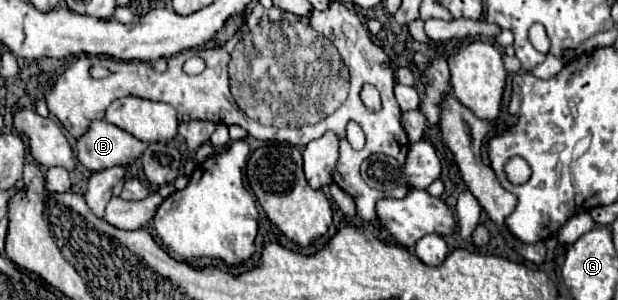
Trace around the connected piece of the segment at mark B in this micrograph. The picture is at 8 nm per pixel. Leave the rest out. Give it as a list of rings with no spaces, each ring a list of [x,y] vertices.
[[[97,121],[89,131],[77,139],[77,159],[89,171],[103,171],[115,165],[133,165],[146,149],[127,131],[111,125],[109,121]]]

